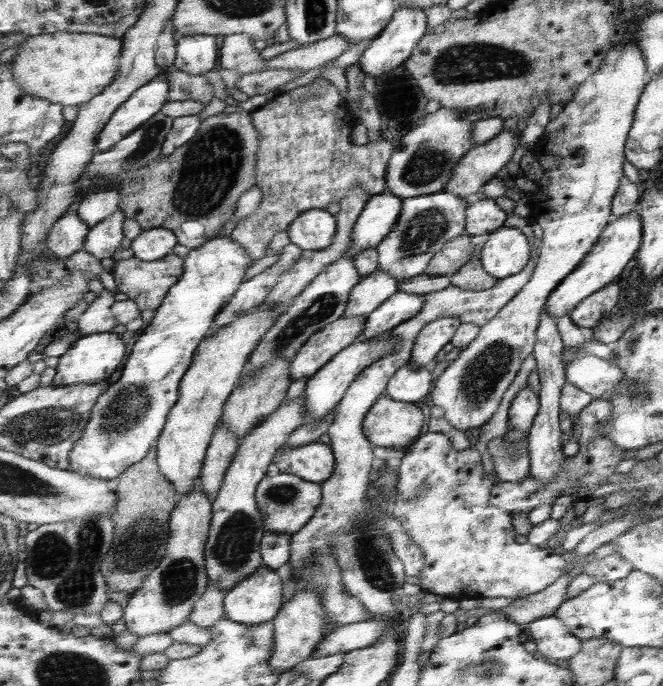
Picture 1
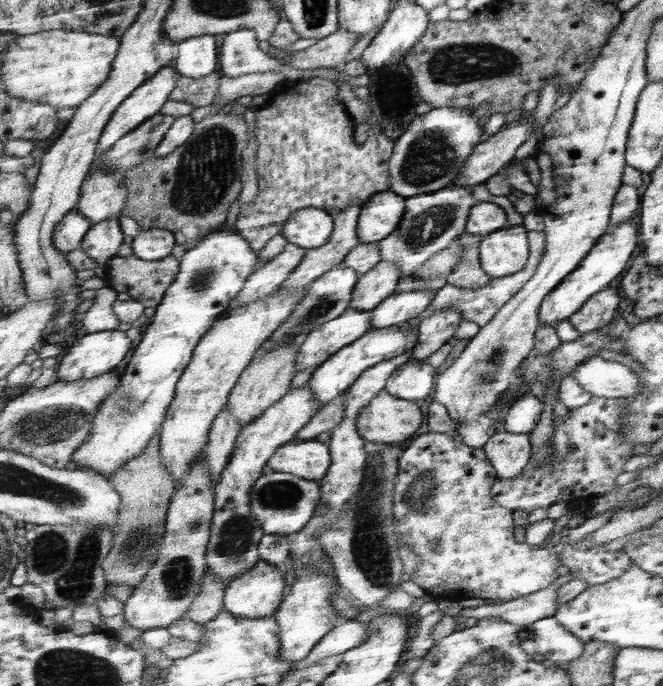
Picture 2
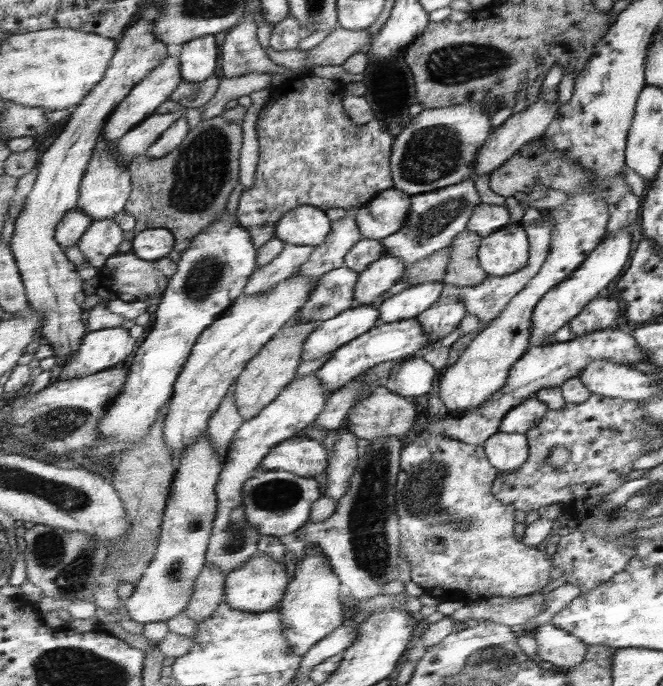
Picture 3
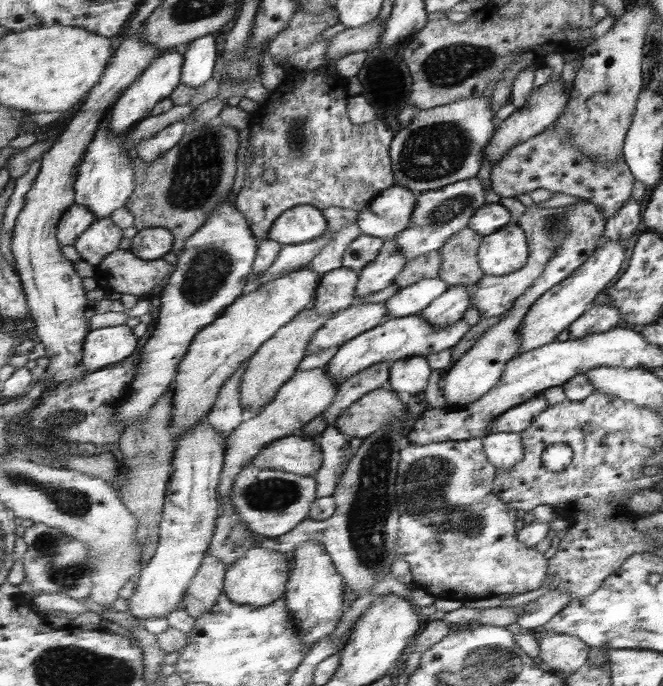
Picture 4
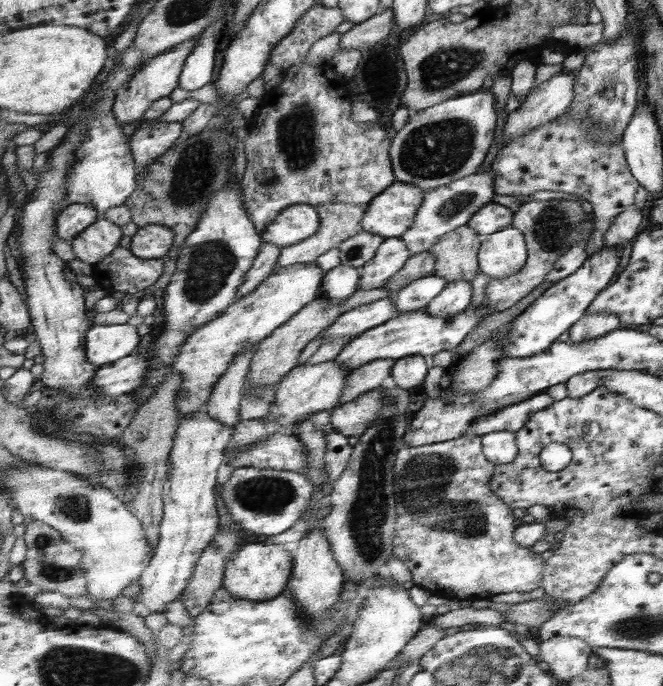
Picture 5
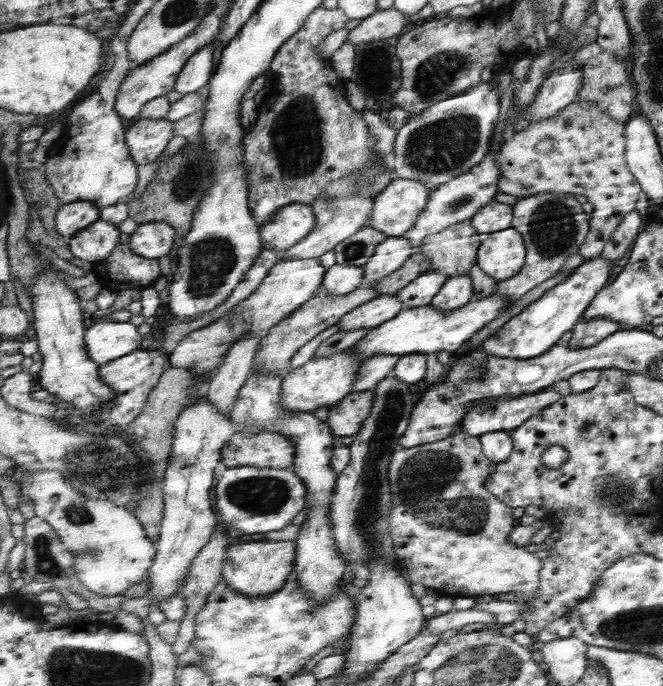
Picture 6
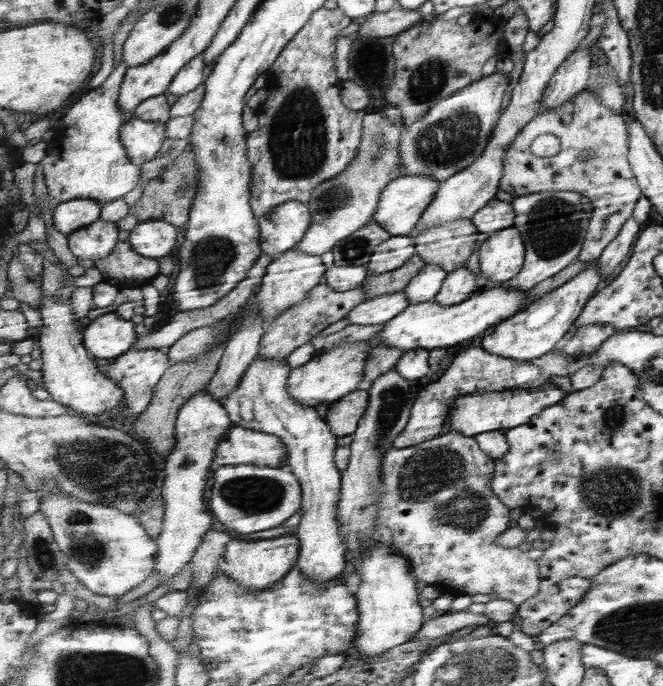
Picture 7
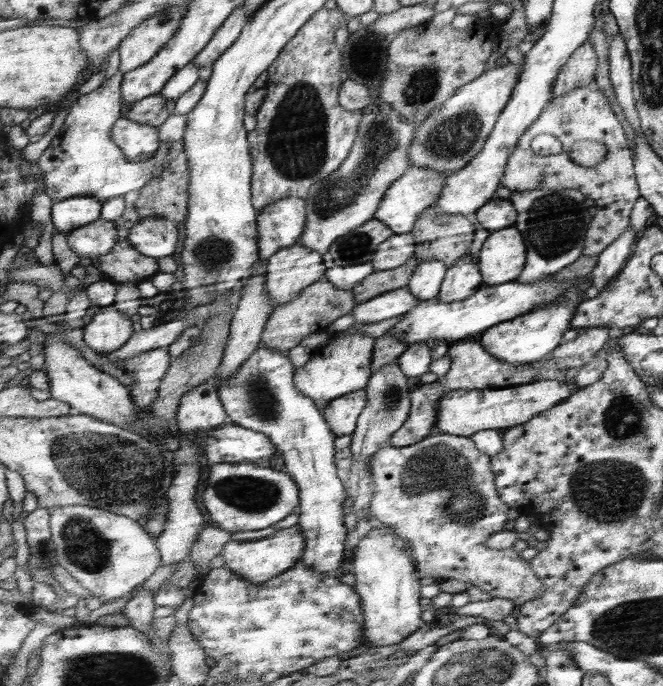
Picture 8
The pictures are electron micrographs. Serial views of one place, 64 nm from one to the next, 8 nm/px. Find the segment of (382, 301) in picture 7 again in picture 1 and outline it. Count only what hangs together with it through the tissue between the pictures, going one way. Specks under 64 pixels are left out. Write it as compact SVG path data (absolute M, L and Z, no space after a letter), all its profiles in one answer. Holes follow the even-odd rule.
M343 316L319 330L292 359L291 378L313 378L327 362L360 339L365 323L367 316Z

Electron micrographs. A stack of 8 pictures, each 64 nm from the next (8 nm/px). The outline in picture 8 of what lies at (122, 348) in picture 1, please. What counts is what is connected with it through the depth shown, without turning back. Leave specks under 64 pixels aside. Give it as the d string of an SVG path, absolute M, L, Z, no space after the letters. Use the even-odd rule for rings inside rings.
M114 305L99 310L82 330L84 342L98 354L123 348L135 334L133 321Z

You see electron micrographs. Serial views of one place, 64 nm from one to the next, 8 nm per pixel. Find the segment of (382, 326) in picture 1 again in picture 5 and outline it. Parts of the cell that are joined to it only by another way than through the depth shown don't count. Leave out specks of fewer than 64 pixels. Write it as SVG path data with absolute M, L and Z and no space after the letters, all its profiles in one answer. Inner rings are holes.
M437 274L415 280L393 296L400 314L426 310L427 306L447 288L448 280Z

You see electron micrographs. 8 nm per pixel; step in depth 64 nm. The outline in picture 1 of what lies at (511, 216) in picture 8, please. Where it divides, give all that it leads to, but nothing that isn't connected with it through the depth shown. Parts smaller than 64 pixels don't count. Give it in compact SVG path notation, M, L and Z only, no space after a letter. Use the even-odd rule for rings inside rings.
M472 199L467 207L466 229L475 240L489 235L505 226L509 214L499 206L496 199Z

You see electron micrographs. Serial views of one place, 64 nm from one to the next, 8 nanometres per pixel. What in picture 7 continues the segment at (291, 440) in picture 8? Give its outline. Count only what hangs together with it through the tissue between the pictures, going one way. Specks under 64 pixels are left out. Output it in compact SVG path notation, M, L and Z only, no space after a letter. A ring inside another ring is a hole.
M257 356L237 390L223 398L222 403L236 426L275 435L287 446L287 468L297 476L303 490L304 513L296 533L302 543L298 566L307 578L318 583L319 589L325 589L328 583L339 580L347 568L347 547L342 538L341 523L338 522L342 472L335 466L335 450L339 446L339 436L333 434L330 423L325 416L319 416L314 406L295 400L290 390L290 376L291 368L286 360Z

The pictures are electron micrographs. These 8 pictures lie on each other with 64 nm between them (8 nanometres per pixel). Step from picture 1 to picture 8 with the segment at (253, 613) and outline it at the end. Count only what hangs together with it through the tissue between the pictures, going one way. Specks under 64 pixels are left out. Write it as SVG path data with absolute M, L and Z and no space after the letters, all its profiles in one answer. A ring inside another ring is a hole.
M297 525L278 530L273 536L256 541L245 542L233 539L225 545L223 552L213 559L211 568L227 567L235 574L247 578L248 582L263 585L270 582L271 578L278 577L279 574L283 574L297 565L302 560L303 553L306 552L306 542L301 527Z

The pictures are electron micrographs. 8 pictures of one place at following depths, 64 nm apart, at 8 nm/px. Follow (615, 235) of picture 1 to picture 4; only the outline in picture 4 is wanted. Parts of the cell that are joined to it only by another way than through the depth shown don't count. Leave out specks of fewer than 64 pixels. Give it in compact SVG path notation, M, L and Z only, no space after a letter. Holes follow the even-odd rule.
M623 239L605 240L587 262L574 272L573 276L548 290L535 302L530 313L523 320L523 326L519 328L522 334L519 354L539 349L557 340L557 334L569 329L575 321L579 320L579 317L582 317L591 308L599 294L605 293L610 288L609 284L621 274L623 264L627 260L625 242L628 241Z

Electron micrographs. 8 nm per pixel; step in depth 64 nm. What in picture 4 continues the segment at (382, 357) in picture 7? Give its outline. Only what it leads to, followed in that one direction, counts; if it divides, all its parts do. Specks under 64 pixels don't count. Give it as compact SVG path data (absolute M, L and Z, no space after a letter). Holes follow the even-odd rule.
M391 361L373 364L367 370L347 378L339 387L339 394L335 397L334 404L324 413L326 424L335 427L337 418L355 402L374 390L384 388L393 389L391 386Z

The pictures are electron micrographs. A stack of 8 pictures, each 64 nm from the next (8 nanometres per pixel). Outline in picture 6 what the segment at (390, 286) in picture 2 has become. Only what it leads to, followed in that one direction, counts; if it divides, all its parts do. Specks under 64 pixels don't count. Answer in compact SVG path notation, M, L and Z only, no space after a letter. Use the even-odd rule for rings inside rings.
M387 237L382 244L379 244L375 255L363 267L365 285L377 284L389 274L401 269L416 252L409 238Z

